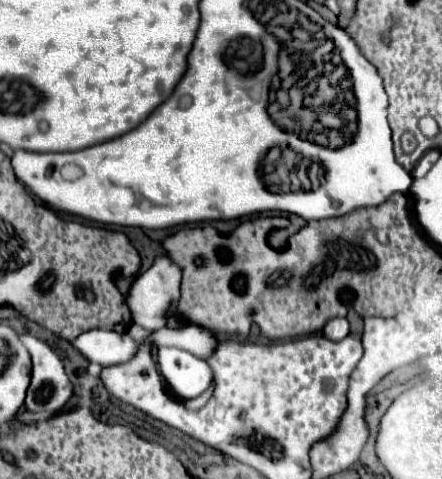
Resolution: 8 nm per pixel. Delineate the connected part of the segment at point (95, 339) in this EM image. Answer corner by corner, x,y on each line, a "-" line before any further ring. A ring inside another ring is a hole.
106,329
86,331
78,335
72,341
72,345
88,361
98,363
102,367
126,363
140,349
140,343
132,339
128,333
116,333
116,331
106,331

